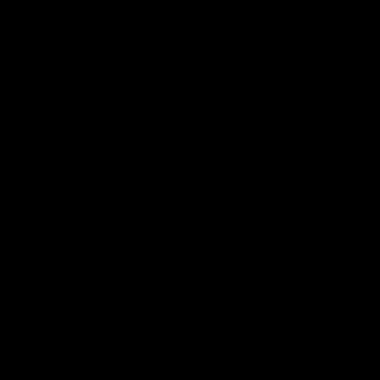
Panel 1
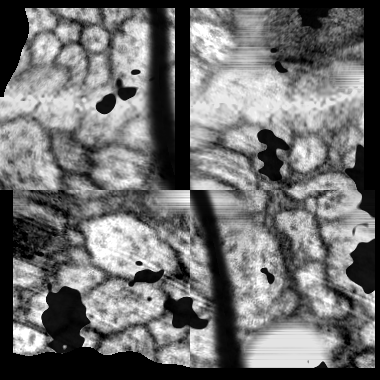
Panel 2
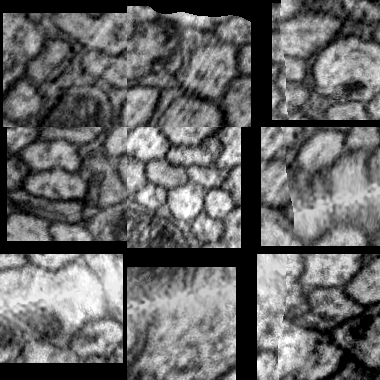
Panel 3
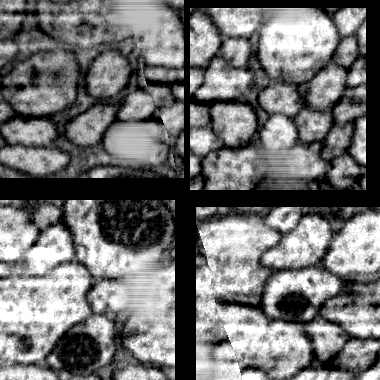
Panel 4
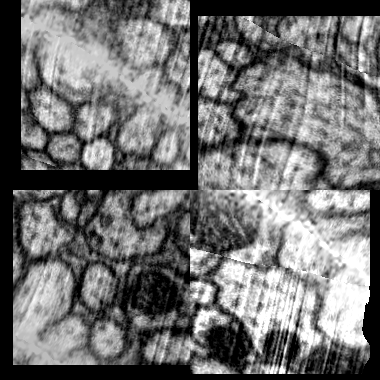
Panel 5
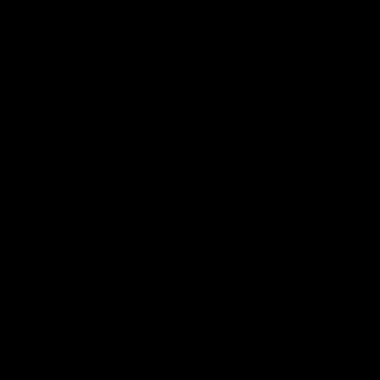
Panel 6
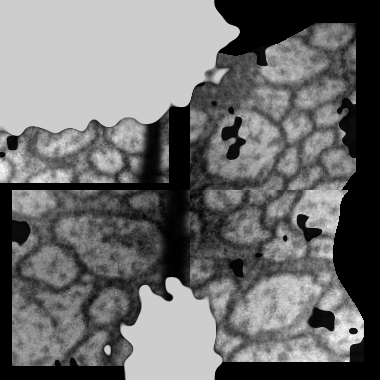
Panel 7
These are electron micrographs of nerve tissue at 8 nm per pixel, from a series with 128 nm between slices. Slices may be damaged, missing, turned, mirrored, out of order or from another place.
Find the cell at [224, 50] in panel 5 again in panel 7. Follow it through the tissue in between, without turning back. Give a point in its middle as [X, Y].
[200, 270]

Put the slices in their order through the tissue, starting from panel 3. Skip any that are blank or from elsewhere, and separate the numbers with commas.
3, 5, 4, 7, 2

